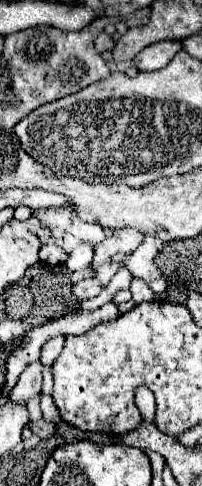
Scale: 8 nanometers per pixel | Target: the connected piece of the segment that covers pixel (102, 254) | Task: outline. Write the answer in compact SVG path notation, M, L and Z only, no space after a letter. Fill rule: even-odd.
M132 228L114 230L114 236L102 240L100 244L96 244L94 260L90 262L88 270L98 272L98 268L100 268L104 262L110 262L112 256L116 256L116 254L130 254L140 242L142 242L142 234L140 234L140 232L134 232Z

